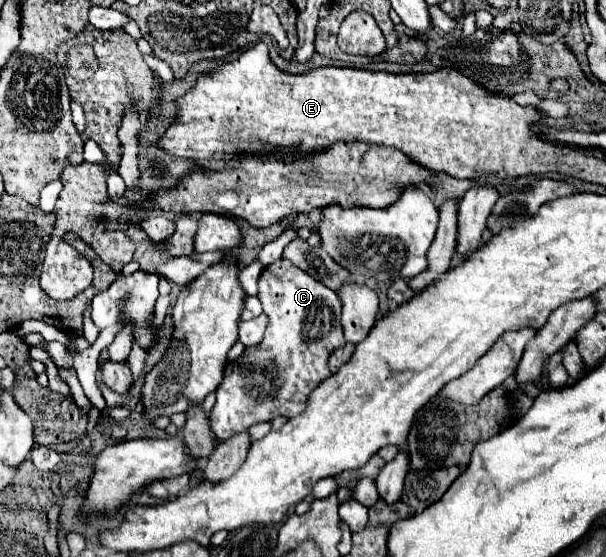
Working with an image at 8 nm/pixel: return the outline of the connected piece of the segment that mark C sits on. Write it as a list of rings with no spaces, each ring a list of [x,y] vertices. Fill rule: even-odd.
[[[277,259],[269,267],[263,269],[259,277],[259,301],[263,303],[263,313],[267,315],[267,331],[259,345],[245,349],[245,353],[233,361],[227,363],[223,371],[223,381],[217,387],[217,403],[211,409],[211,427],[217,439],[225,441],[233,437],[235,433],[259,423],[259,421],[271,421],[279,415],[283,417],[295,417],[305,409],[305,401],[309,393],[331,375],[327,357],[337,345],[345,345],[343,329],[341,329],[341,301],[335,291],[321,285],[315,277],[309,273],[297,269],[287,259]]]

